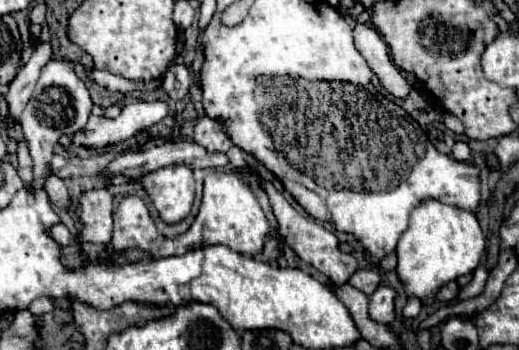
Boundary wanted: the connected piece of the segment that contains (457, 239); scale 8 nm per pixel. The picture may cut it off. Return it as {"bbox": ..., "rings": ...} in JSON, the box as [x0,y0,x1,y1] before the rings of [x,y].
{"bbox":[396,200,486,304],"rings":[[[426,200],[414,208],[410,214],[410,226],[398,240],[396,274],[404,284],[408,298],[418,298],[422,304],[432,304],[442,286],[478,268],[484,248],[486,240],[472,212],[442,204],[438,200]]]}

